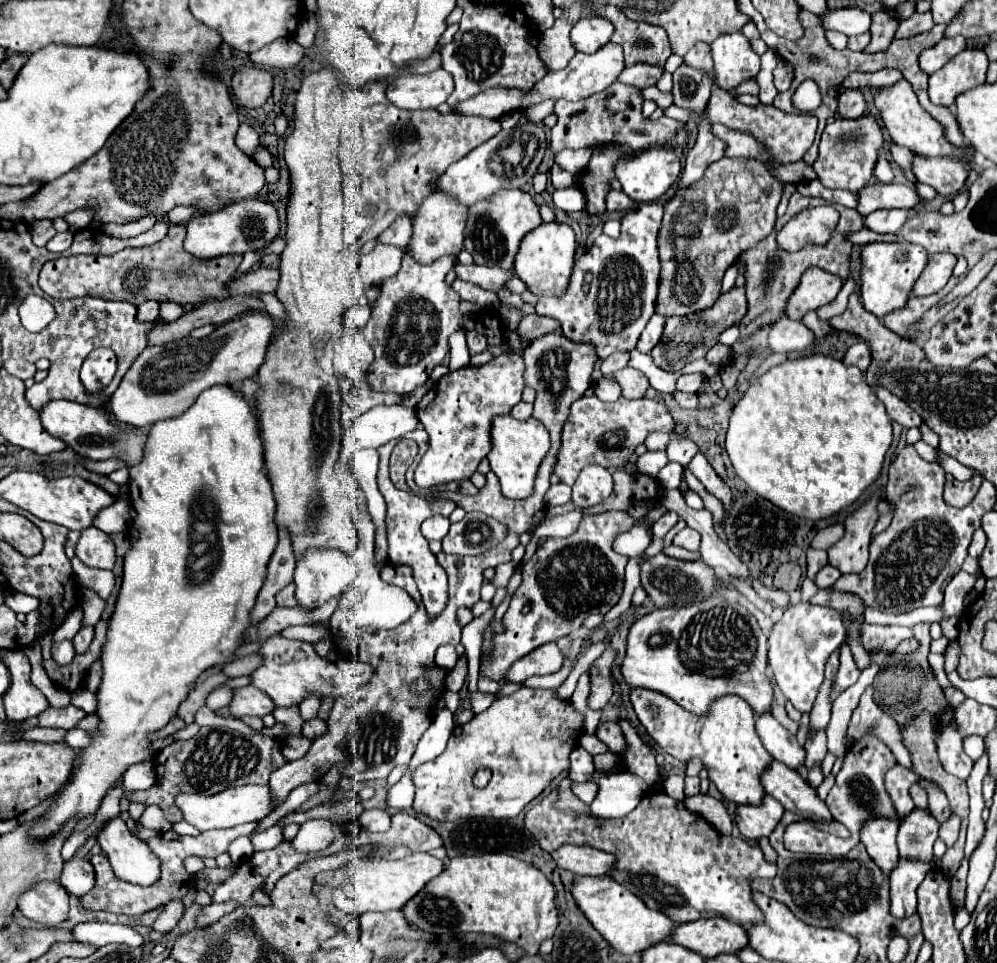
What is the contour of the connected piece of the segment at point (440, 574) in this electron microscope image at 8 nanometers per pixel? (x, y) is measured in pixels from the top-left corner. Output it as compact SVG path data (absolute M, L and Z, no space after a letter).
M387 442L379 448L381 462L379 462L379 472L377 472L377 486L379 486L379 492L383 494L383 498L387 502L385 524L387 524L387 540L389 540L389 560L393 564L407 564L407 566L413 568L413 576L415 576L417 588L423 596L423 604L427 608L427 614L429 614L429 618L435 618L435 616L441 614L441 610L445 610L447 600L449 600L447 598L447 574L437 564L435 554L429 550L427 540L421 534L419 526L421 526L423 520L433 516L435 510L437 510L437 514L449 516L455 510L457 504L449 498L437 498L437 508L435 508L435 498L431 498L431 496L417 496L417 494L409 494L409 492L399 492L391 482L389 464L387 464L393 446L395 446L395 442Z

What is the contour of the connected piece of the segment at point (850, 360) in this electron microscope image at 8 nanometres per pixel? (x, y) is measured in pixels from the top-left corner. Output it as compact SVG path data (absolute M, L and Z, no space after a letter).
M863 340L857 342L857 344L853 344L853 346L845 352L843 362L845 362L847 366L853 364L853 366L861 368L861 372L867 372L867 368L871 366L871 350L869 350L869 344L863 342Z

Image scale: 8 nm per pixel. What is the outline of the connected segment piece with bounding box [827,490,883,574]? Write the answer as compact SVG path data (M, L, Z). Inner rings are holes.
M881 490L873 492L853 514L845 518L845 536L827 550L829 564L841 574L857 574L867 566L871 530L879 520L877 504L883 500Z

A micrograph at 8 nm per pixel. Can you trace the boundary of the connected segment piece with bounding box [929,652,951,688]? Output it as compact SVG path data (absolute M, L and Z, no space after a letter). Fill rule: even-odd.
M931 652L931 654L929 654L929 664L931 664L931 668L935 670L935 674L937 674L937 678L939 678L939 684L941 684L943 688L947 688L947 684L951 684L951 682L949 682L949 678L947 678L945 670L943 670L945 654L934 654Z

